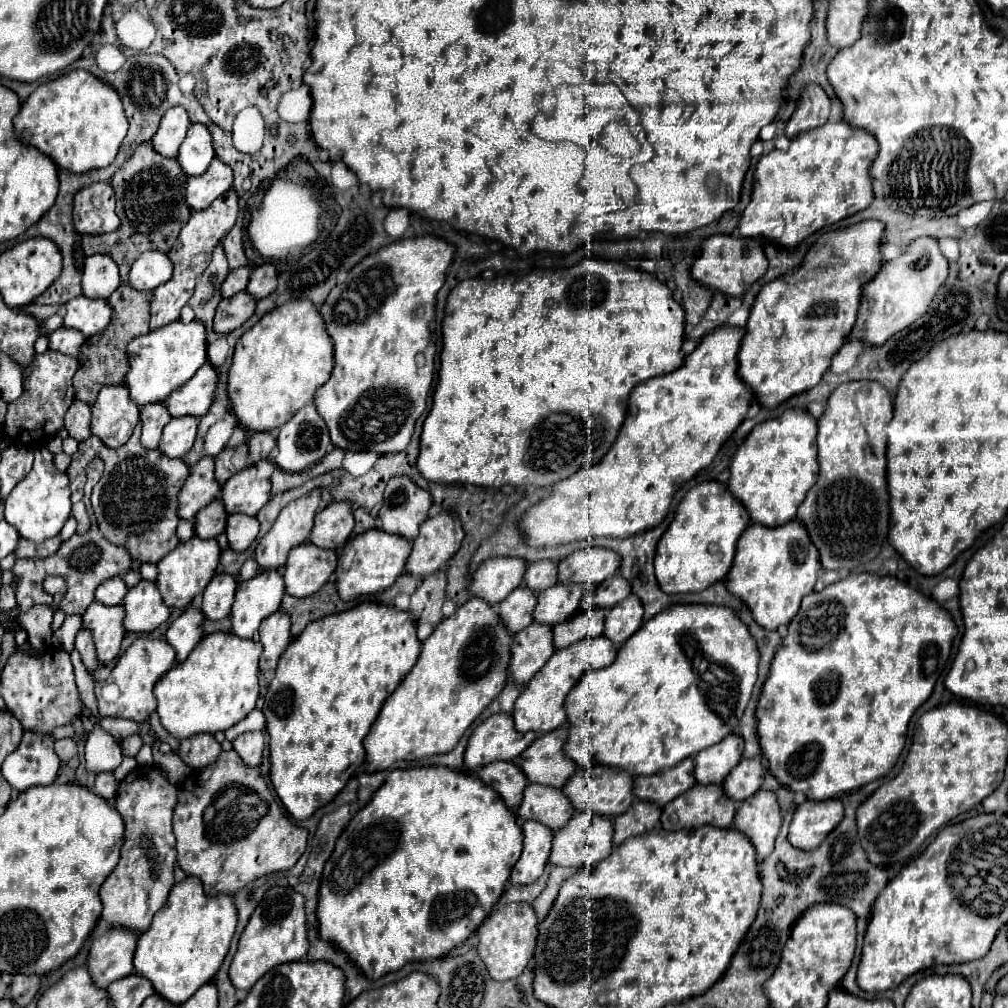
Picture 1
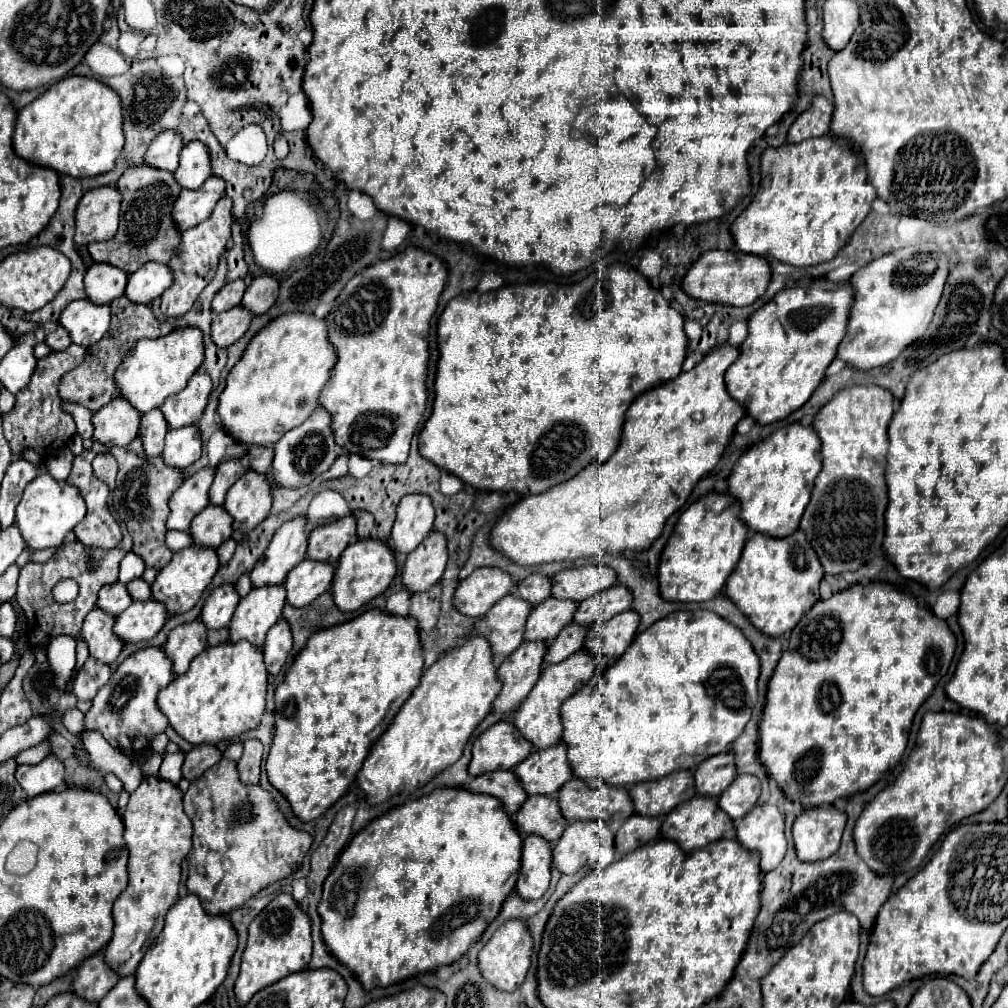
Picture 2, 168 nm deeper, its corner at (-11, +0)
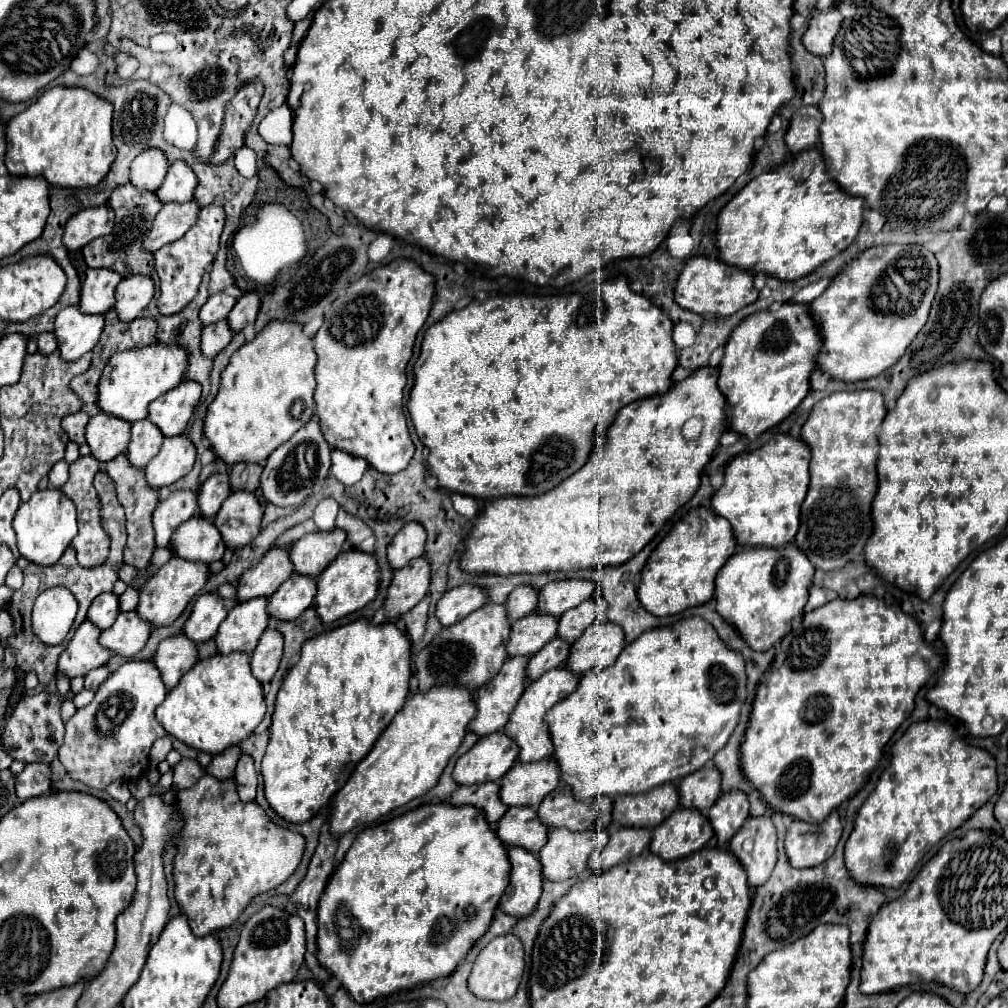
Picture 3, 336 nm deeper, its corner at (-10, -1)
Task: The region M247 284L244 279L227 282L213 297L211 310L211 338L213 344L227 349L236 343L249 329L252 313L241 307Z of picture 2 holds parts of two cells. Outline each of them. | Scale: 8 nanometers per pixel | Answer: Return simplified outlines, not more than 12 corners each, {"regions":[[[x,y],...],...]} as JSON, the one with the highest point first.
{"regions":[[[227,282],[213,297],[213,314],[241,306],[247,284]],[[241,306],[213,314],[213,344],[227,349],[246,333],[252,313]]]}

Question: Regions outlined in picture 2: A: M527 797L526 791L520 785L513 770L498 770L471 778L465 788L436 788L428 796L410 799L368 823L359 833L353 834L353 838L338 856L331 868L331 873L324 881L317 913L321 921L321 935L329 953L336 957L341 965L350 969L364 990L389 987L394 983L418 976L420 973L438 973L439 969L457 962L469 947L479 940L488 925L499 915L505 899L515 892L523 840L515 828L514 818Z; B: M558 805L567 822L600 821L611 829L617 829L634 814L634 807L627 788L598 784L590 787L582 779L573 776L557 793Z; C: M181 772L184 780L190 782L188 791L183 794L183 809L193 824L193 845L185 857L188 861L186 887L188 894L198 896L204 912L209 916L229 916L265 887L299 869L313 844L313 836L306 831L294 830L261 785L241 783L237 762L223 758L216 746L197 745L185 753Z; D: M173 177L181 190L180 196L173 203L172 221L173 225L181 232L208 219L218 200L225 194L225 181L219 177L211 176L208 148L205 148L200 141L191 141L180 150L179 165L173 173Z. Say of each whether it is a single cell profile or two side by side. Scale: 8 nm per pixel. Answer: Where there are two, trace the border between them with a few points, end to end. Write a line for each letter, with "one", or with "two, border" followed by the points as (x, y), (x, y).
A: two, border (464, 789), (494, 796), (500, 801), (502, 809), (513, 819)
B: one
C: two, border (223, 758), (211, 766), (198, 779), (190, 782)
D: two, border (210, 175), (195, 189), (181, 188)

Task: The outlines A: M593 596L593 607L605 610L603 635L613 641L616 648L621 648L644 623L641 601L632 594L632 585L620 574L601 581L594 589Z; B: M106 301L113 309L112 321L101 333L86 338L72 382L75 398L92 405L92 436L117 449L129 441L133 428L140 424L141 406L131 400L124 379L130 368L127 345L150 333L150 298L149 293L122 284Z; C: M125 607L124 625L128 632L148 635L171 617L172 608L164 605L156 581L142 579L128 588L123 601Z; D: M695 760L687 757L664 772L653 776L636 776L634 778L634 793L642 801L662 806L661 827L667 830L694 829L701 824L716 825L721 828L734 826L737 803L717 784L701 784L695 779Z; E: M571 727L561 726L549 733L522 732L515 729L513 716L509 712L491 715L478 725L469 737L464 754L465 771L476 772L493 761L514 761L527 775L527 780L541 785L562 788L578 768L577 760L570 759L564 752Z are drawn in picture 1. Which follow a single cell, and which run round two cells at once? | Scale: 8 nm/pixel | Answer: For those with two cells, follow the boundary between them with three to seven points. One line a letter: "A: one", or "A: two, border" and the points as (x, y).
A: two, border (632, 594), (628, 594), (605, 610)
B: two, border (124, 382), (106, 384), (98, 392), (92, 406)
C: one
D: two, border (697, 783), (679, 794), (662, 806)
E: two, border (539, 733), (532, 743), (514, 760)

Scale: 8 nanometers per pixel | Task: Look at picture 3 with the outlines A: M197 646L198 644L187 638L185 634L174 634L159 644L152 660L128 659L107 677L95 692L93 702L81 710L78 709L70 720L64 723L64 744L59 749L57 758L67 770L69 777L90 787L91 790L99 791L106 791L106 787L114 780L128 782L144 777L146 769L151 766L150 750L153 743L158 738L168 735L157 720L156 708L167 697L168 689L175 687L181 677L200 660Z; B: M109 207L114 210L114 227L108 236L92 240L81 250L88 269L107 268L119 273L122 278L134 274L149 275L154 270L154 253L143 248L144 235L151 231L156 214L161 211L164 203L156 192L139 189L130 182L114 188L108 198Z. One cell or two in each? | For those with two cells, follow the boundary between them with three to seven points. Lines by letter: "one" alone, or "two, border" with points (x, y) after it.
A: two, border (152, 660), (160, 673), (162, 682), (168, 688)
B: one

